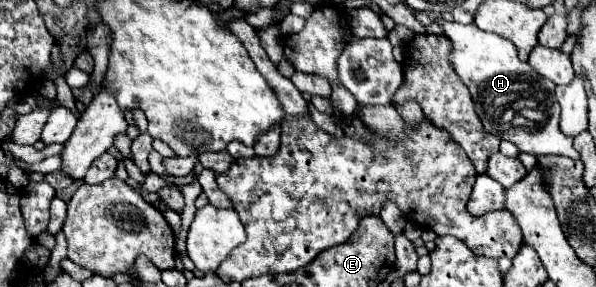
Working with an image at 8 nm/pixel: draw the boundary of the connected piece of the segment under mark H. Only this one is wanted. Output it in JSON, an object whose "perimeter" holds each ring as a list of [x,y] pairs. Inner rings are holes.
{"perimeter":[[[430,17],[434,23],[442,27],[442,33],[452,43],[450,65],[462,83],[470,89],[472,101],[476,107],[476,115],[480,117],[484,131],[496,135],[498,139],[514,143],[520,151],[532,155],[564,155],[570,159],[580,159],[578,151],[572,147],[572,139],[562,135],[558,127],[560,105],[554,95],[554,83],[550,79],[540,77],[528,63],[518,59],[516,47],[494,33],[480,31],[470,25],[460,25],[456,21],[444,21],[442,17]],[[512,113],[518,117],[518,125],[508,121]]]}

